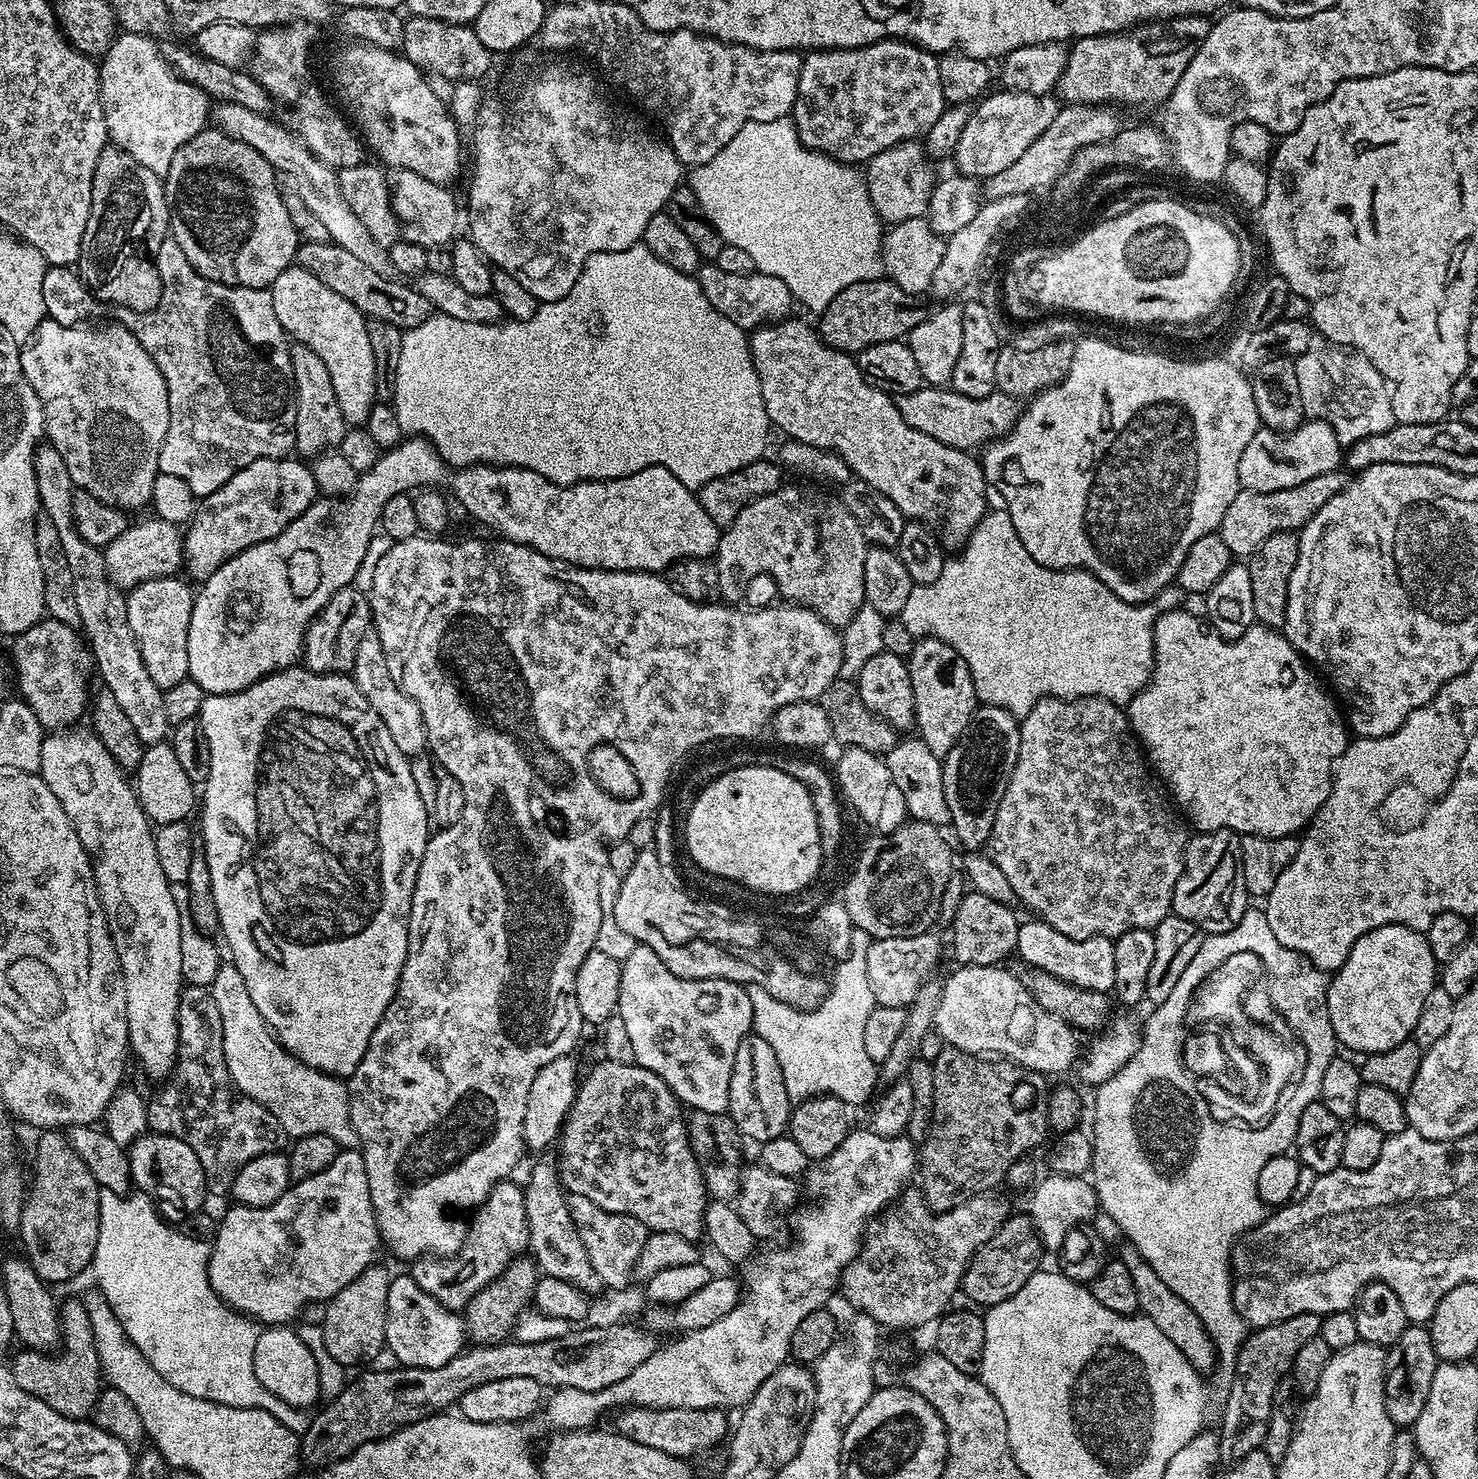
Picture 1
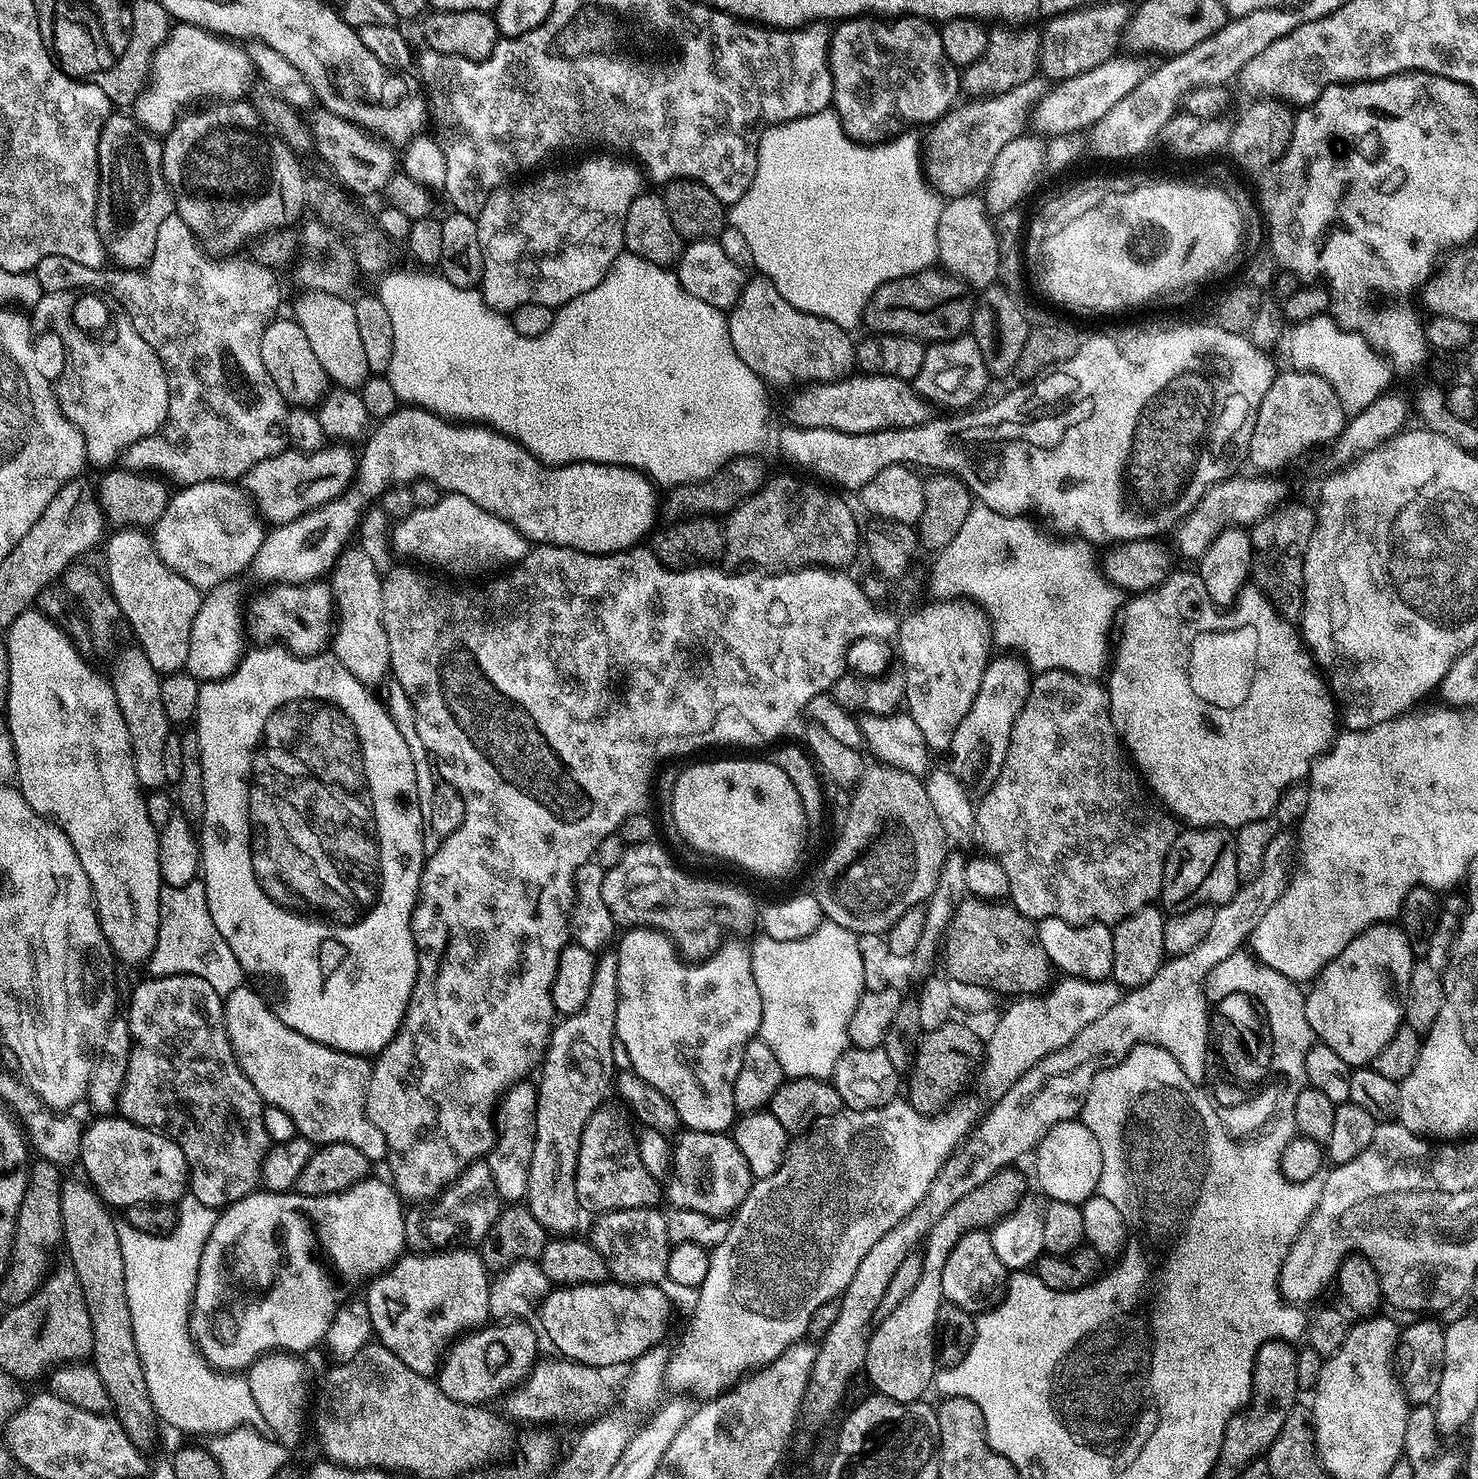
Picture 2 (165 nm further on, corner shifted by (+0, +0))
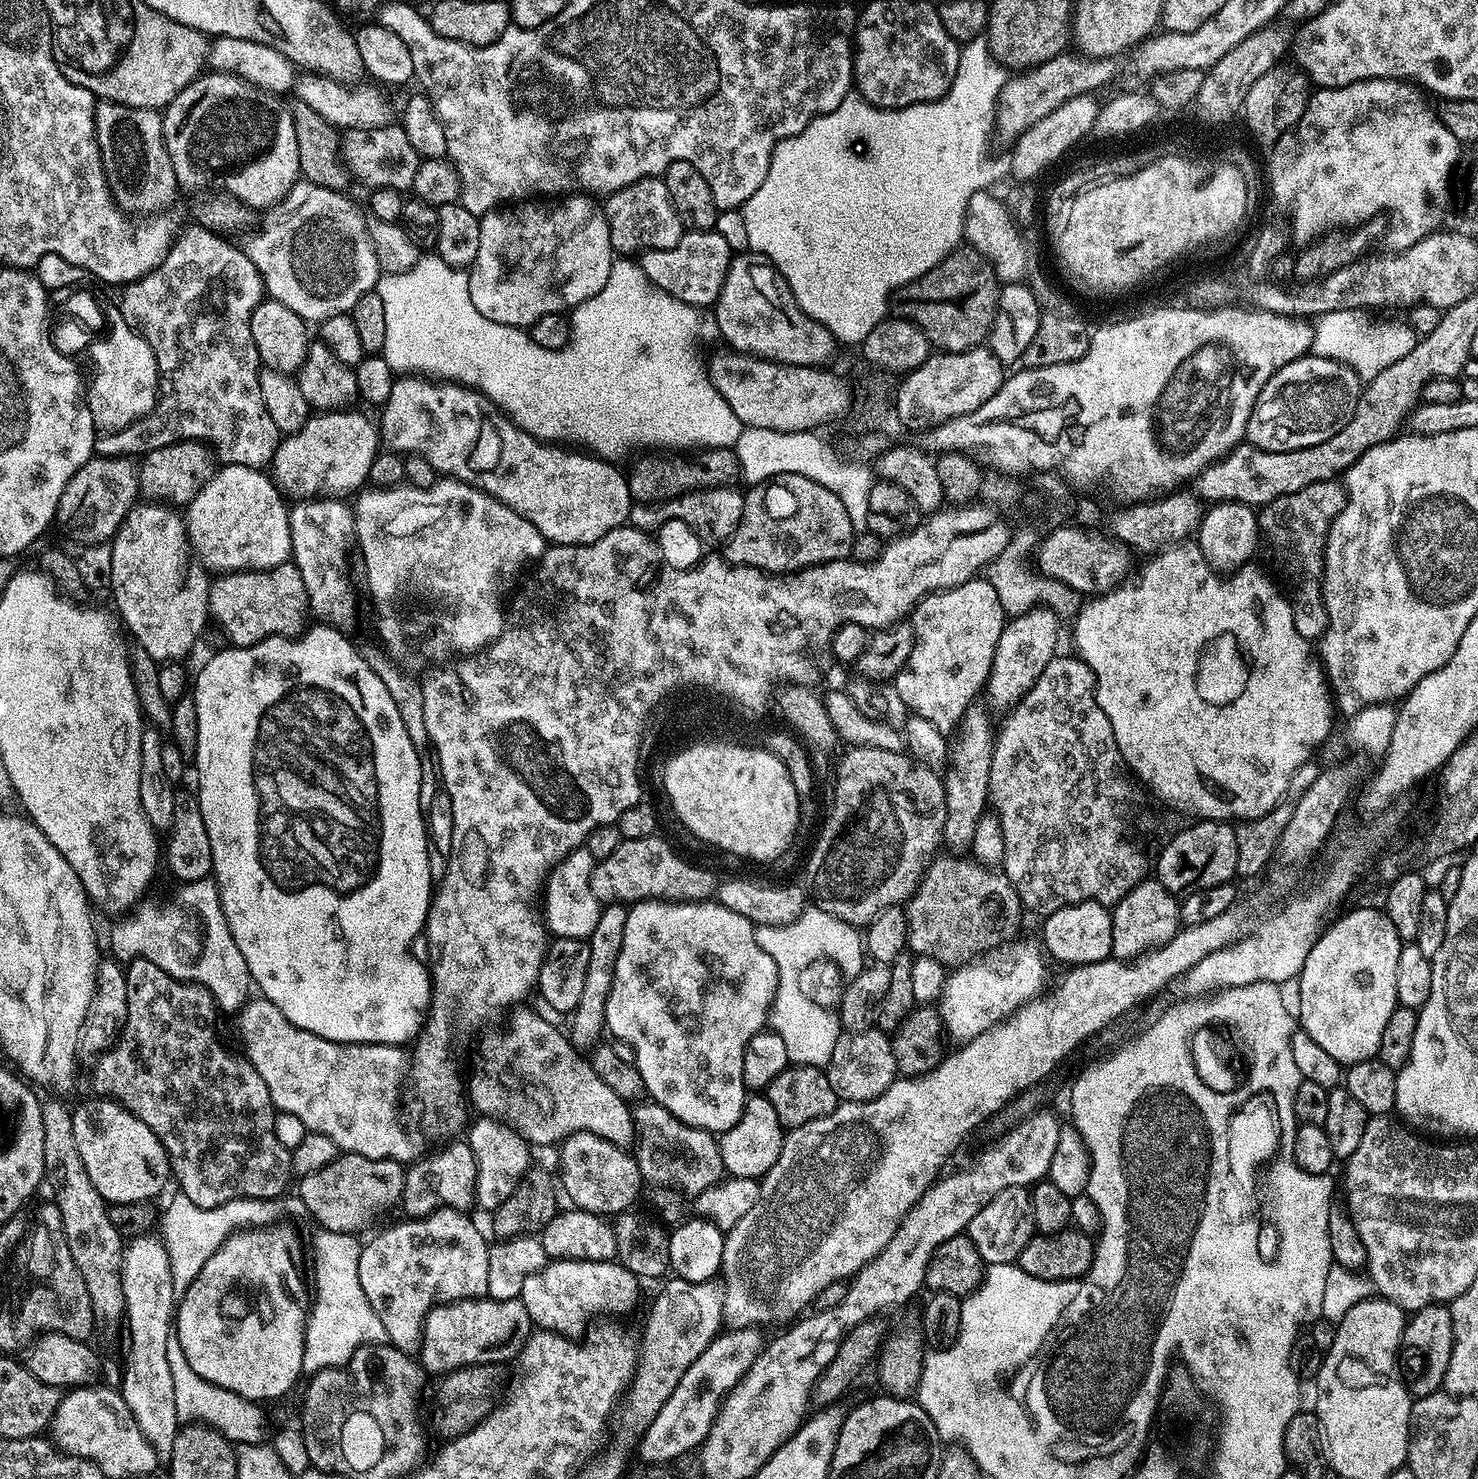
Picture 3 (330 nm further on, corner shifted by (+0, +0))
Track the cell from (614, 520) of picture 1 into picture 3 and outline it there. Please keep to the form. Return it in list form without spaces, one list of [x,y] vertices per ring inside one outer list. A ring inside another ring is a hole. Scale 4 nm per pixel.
[[[404,374],[394,382],[394,390],[390,390],[390,398],[386,398],[381,412],[384,413],[378,416],[378,428],[391,451],[424,456],[426,462],[430,462],[430,466],[434,466],[434,470],[441,477],[455,478],[464,484],[469,484],[472,488],[478,489],[480,492],[485,492],[496,500],[501,500],[506,506],[510,506],[510,510],[522,514],[522,518],[526,518],[532,523],[549,545],[593,544],[598,542],[598,538],[602,538],[602,534],[610,534],[610,530],[623,528],[628,524],[628,511],[632,508],[634,501],[628,489],[625,473],[623,471],[619,472],[615,468],[617,466],[615,463],[601,460],[595,454],[585,454],[580,450],[565,450],[559,443],[545,442],[534,438],[530,434],[526,434],[526,430],[522,430],[518,425],[513,424],[512,419],[505,412],[501,412],[497,408],[496,403],[488,400],[482,393],[477,392],[475,388],[466,388],[464,385],[455,382],[441,382],[436,378],[425,378],[420,374]]]

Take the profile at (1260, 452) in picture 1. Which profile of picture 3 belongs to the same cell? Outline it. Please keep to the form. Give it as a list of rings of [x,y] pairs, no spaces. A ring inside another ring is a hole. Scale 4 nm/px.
[[[1303,356],[1282,366],[1262,386],[1248,419],[1247,443],[1271,452],[1318,446],[1354,418],[1361,391],[1361,378],[1350,366],[1321,356]]]

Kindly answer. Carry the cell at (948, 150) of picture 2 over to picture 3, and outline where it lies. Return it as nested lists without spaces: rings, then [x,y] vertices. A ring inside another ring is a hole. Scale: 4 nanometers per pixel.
[[[1065,50],[1060,55],[1027,69],[1025,74],[1017,75],[1020,77],[1009,79],[1000,92],[996,109],[999,131],[1001,128],[1009,138],[1015,138],[1042,118],[1046,118],[1046,114],[1058,110],[1062,102],[1070,102],[1070,98],[1075,96],[1099,93],[1099,88],[1106,87],[1115,78],[1115,63],[1117,61],[1110,56],[1088,56]]]

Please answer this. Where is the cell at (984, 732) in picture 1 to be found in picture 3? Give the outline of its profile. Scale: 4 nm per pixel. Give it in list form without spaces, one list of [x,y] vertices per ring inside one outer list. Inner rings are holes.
[[[1037,606],[1021,616],[1013,616],[1005,623],[994,650],[994,662],[988,675],[986,693],[998,707],[1007,709],[1017,704],[1038,682],[1038,674],[1046,670],[1050,661],[1058,655],[1060,644],[1060,620],[1057,609]]]

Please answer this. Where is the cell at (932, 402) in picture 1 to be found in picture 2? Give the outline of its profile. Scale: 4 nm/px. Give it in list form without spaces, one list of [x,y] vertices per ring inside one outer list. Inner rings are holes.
[[[849,374],[827,384],[811,383],[792,400],[788,408],[788,416],[797,428],[829,428],[846,434],[866,434],[887,428],[909,428],[925,424],[930,419],[929,401],[920,396],[915,387],[907,380],[890,378],[889,376],[869,376],[867,374]]]

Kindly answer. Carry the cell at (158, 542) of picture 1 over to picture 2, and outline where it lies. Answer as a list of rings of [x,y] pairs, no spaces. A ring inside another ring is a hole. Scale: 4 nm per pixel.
[[[207,480],[179,491],[169,499],[166,510],[151,529],[152,545],[158,558],[170,570],[182,574],[190,586],[201,590],[217,588],[251,565],[264,541],[265,525],[243,487],[235,483]]]

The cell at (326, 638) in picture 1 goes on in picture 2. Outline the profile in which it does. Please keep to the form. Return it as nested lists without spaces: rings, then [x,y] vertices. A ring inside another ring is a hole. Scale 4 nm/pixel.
[[[328,582],[307,584],[277,584],[267,589],[268,593],[250,608],[250,636],[260,646],[280,645],[295,656],[319,656],[329,647],[334,631],[336,601],[332,599],[332,586]]]

